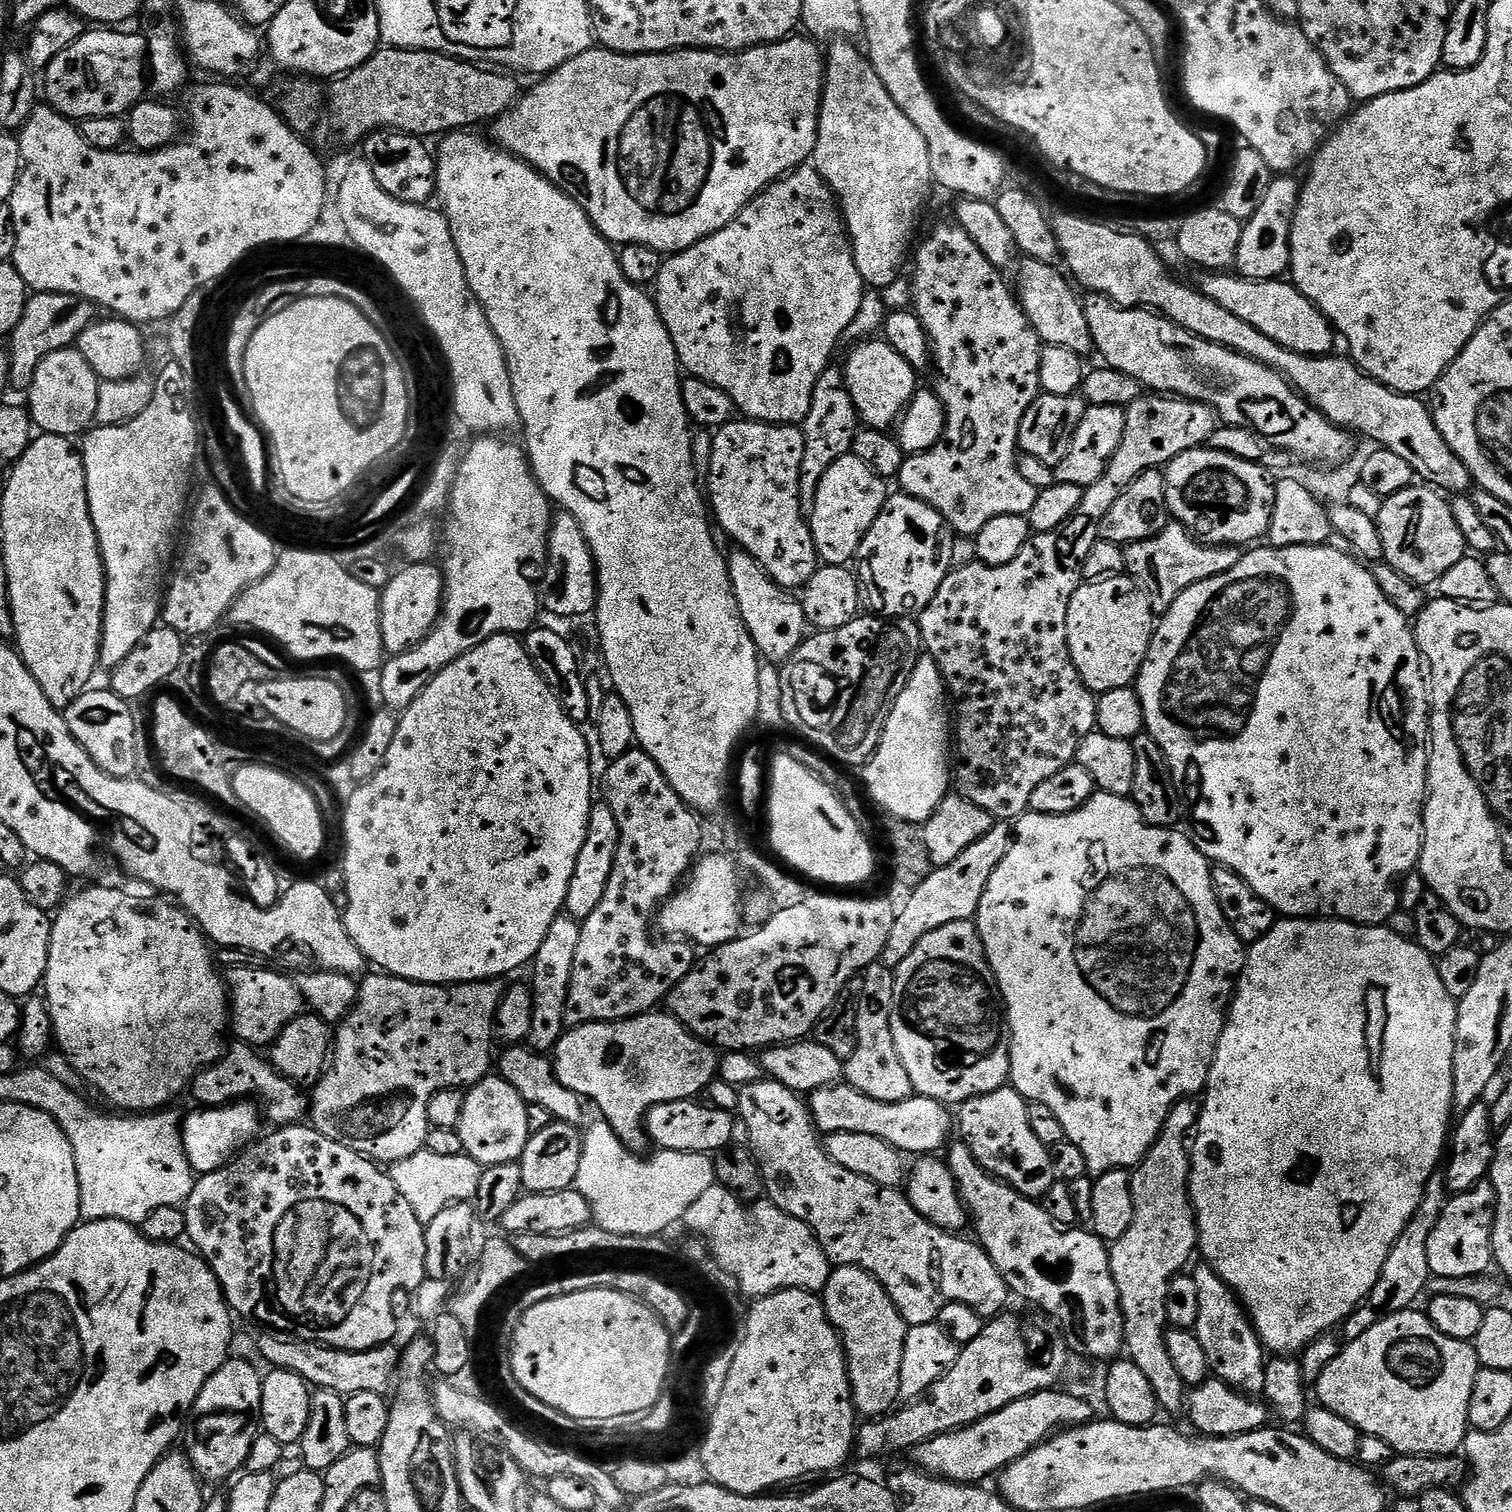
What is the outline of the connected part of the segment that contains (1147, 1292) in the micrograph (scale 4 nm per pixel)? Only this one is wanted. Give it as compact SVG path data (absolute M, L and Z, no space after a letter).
M1195 1099L1178 1101L1170 1110L1160 1137L1152 1143L1152 1149L1131 1173L1134 1222L1130 1222L1130 1230L1126 1230L1126 1234L1122 1234L1122 1238L1111 1245L1108 1258L1112 1277L1118 1286L1120 1309L1124 1315L1124 1348L1127 1359L1134 1361L1138 1370L1146 1374L1147 1380L1154 1386L1157 1405L1168 1412L1176 1412L1179 1408L1181 1411L1186 1404L1186 1386L1182 1378L1178 1378L1178 1370L1170 1353L1166 1351L1166 1333L1170 1328L1166 1314L1166 1296L1171 1280L1187 1269L1184 1267L1187 1266L1188 1259L1192 1255L1195 1257L1198 1252L1196 1212L1192 1208L1192 1195L1188 1193L1188 1179L1192 1173L1190 1137L1196 1121L1200 1119L1200 1109L1201 1105Z

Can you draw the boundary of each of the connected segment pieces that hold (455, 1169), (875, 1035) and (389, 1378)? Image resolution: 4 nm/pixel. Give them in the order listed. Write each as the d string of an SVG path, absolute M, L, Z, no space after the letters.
M427 1150L414 1154L402 1162L391 1165L390 1175L398 1194L410 1202L418 1222L428 1225L435 1216L442 1214L446 1206L475 1201L478 1182L482 1182L484 1168L470 1155L445 1158L442 1154L430 1154Z
M877 962L864 969L862 979L864 985L856 999L856 1049L852 1056L847 1057L842 1068L842 1076L850 1087L870 1098L878 1098L878 1102L902 1102L906 1097L913 1095L913 1091L910 1074L906 1074L906 1066L902 1066L898 1058L894 1034L890 1030L896 973L882 962Z
M264 1334L260 1340L260 1356L273 1369L281 1368L298 1374L313 1389L325 1388L339 1396L354 1394L378 1394L384 1396L393 1387L398 1376L401 1349L395 1343L384 1344L361 1352L347 1352L327 1348L325 1344L314 1344L306 1340L285 1338L280 1334Z

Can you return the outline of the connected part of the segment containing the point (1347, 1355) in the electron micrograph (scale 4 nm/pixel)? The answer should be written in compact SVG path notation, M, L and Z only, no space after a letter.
M1409 1310L1407 1312L1394 1314L1374 1326L1370 1326L1370 1330L1366 1330L1366 1334L1362 1334L1362 1338L1343 1345L1338 1354L1338 1358L1334 1358L1334 1362L1330 1362L1330 1366L1326 1366L1326 1370L1322 1370L1320 1379L1315 1381L1314 1396L1315 1399L1316 1396L1320 1399L1317 1401L1319 1401L1323 1407L1328 1408L1342 1418L1346 1418L1346 1422L1353 1424L1361 1434L1382 1438L1382 1442L1390 1445L1393 1453L1406 1456L1450 1456L1459 1453L1461 1449L1463 1449L1464 1440L1468 1437L1470 1431L1470 1425L1468 1423L1470 1394L1474 1390L1474 1378L1481 1370L1480 1360L1476 1356L1475 1347L1473 1347L1469 1341L1455 1340L1446 1334L1442 1334L1442 1330L1438 1330L1432 1325L1432 1320L1428 1315L1423 1311L1416 1311L1417 1310Z

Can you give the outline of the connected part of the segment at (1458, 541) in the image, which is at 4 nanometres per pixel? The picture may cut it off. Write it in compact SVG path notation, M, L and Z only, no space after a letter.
M1413 486L1398 494L1387 497L1381 503L1380 513L1376 515L1376 525L1382 534L1383 563L1389 564L1398 574L1410 578L1421 586L1435 585L1436 581L1455 566L1466 555L1466 545L1462 538L1462 530L1458 530L1458 522L1454 522L1452 505L1437 489L1431 486Z

